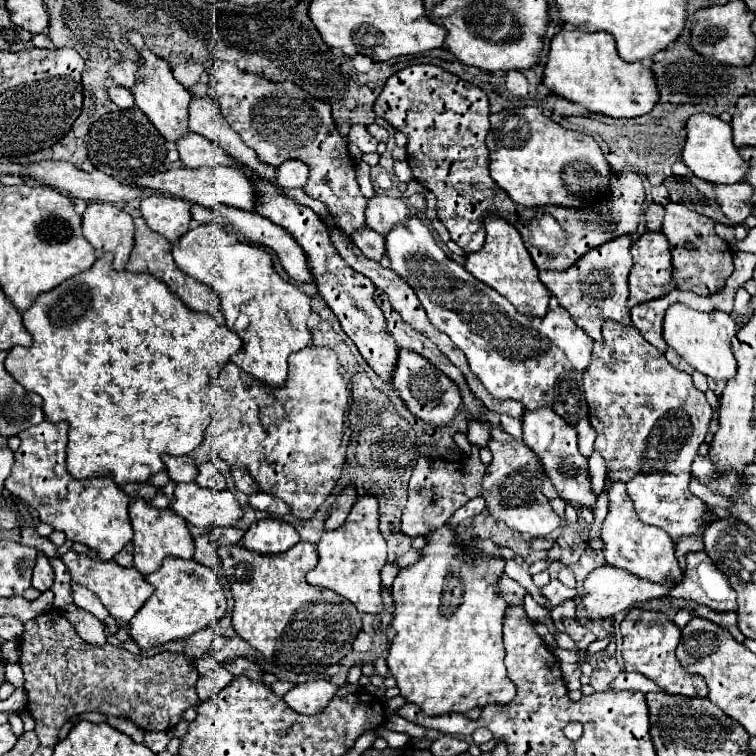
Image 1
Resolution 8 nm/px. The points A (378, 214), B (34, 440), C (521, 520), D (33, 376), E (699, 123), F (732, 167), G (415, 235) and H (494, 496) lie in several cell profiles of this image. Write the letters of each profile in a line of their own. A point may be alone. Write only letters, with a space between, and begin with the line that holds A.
A
B
C H
D
E F
G

